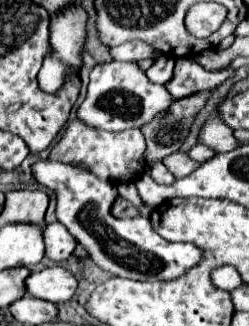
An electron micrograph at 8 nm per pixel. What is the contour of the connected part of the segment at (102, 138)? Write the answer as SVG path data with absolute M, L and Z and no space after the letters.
M72 120L64 132L64 136L58 140L58 144L50 152L50 160L58 160L64 164L74 164L82 162L86 164L92 174L96 174L102 180L108 182L128 182L130 176L138 176L144 172L144 162L142 162L142 152L146 144L142 140L142 132L138 128L132 130L122 130L122 132L108 132L108 130L98 130L82 120Z

